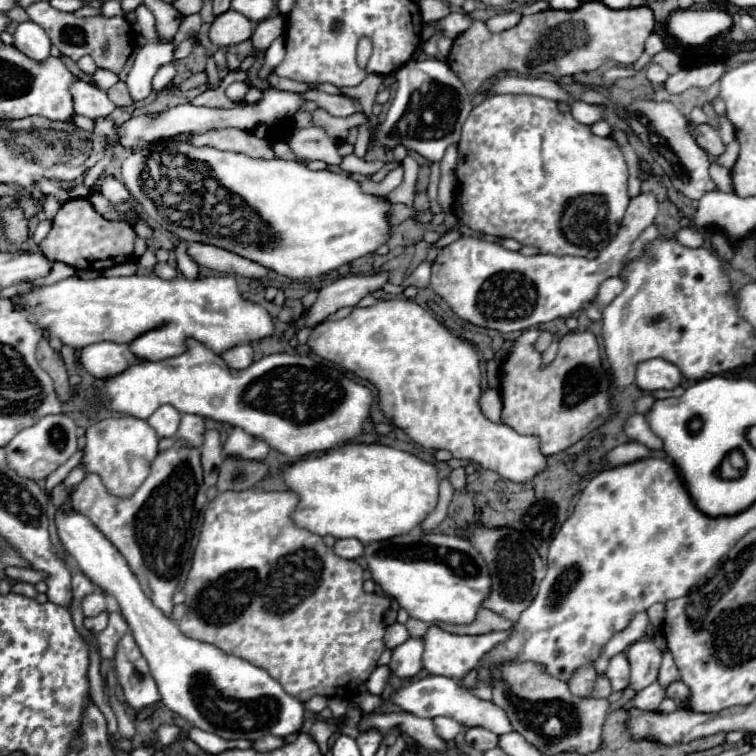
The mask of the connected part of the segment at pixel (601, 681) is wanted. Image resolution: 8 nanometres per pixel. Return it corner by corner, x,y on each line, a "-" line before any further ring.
603,674
603,676
597,676
597,684
595,684
595,690
593,690
591,696
597,696
597,698
609,698
611,692
613,692
613,690
611,690
611,684
609,684
607,676
605,676
605,674

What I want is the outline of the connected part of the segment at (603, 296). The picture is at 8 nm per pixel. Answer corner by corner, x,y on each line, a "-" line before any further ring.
615,276
615,278
609,278
609,280
605,280
605,282
601,284
599,294
597,294
597,300
599,300
603,306
607,306
621,290
623,290
623,282
621,282
617,276

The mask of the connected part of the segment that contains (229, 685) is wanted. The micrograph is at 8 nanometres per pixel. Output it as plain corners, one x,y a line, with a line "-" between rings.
57,508
55,526
61,548
75,558
79,570
119,602
121,614
125,616
141,654
149,662
161,700
171,712
185,718
191,726
221,738
257,740
263,734
289,736
301,730
305,712
303,704
293,700
293,696
289,696
263,668
257,668
237,656
229,656
211,644
185,636
173,620
151,604
125,558
87,516
81,516
81,512
73,508

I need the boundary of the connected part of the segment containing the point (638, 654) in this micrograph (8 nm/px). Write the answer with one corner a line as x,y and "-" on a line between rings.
651,638
637,640
627,648
627,660
631,666
631,688
635,692
647,688
657,680
661,666
661,650
653,644

